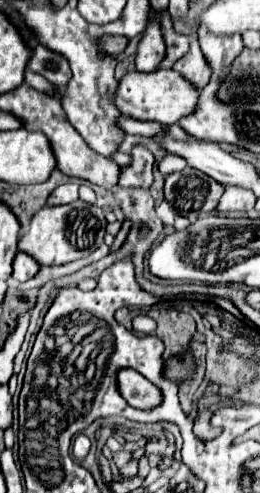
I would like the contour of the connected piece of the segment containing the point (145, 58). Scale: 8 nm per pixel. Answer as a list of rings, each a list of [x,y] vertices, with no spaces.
[[[149,22],[145,34],[137,48],[137,70],[139,72],[155,72],[159,70],[161,60],[165,58],[165,42],[161,30],[155,22]]]

